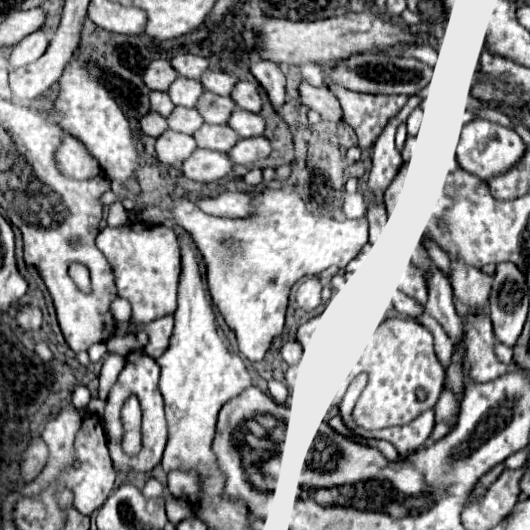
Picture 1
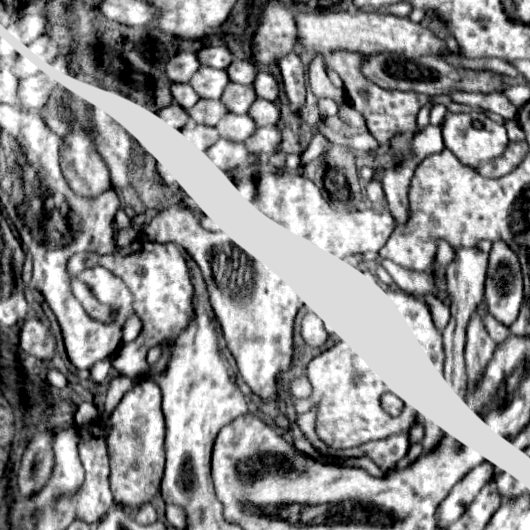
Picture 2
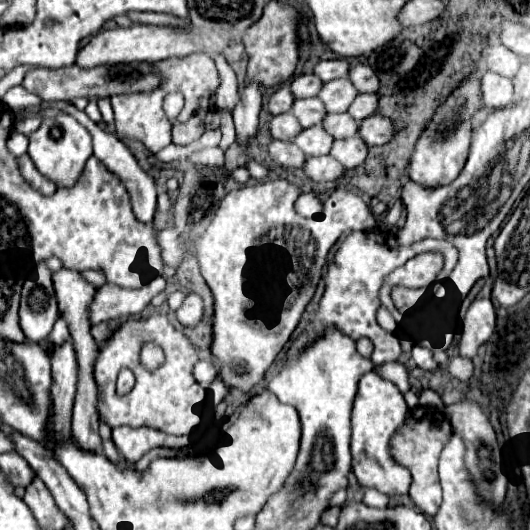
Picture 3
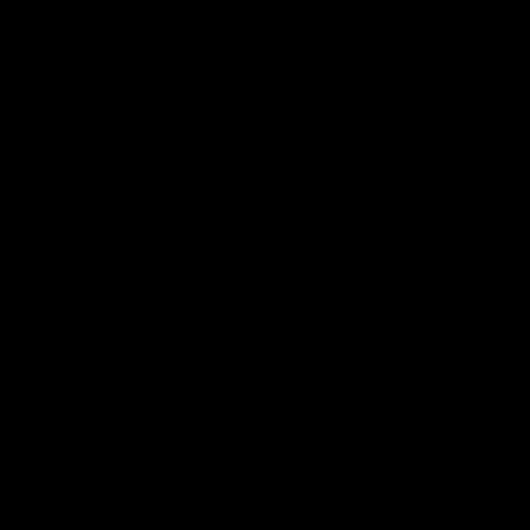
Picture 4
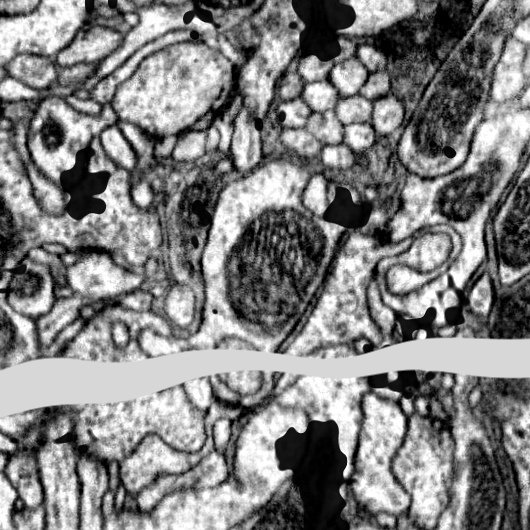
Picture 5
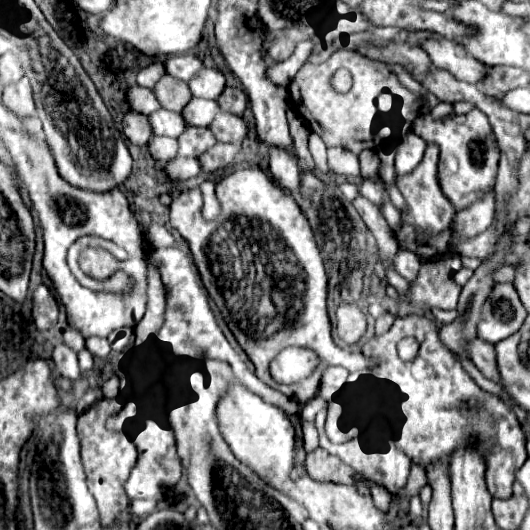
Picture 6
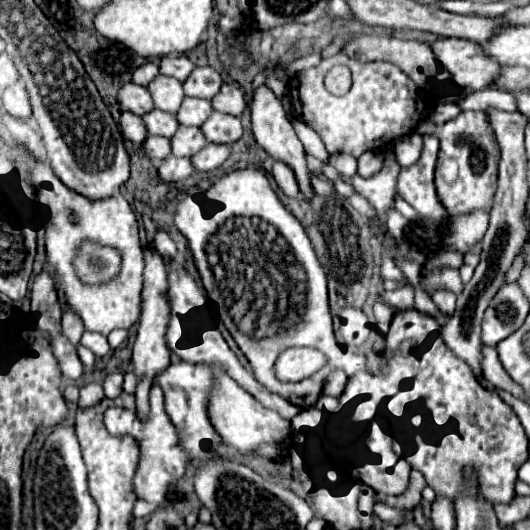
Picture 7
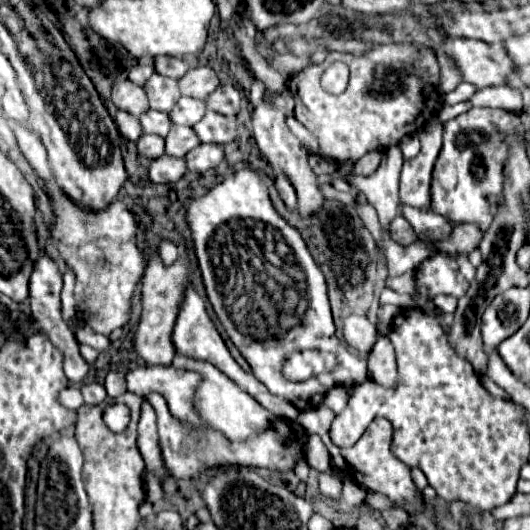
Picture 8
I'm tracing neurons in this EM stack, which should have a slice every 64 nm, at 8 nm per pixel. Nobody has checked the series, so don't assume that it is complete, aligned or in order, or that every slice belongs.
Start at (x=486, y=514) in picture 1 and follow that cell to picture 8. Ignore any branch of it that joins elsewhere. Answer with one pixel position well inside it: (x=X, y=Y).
(x=521, y=505)

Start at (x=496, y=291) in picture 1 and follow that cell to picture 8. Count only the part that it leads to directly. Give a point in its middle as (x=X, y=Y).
(x=507, y=313)

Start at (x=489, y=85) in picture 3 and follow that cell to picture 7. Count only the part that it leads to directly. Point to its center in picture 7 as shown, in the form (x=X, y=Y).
(x=16, y=100)

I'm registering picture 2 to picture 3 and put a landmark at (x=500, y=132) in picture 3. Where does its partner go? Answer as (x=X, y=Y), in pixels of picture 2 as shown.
(x=26, y=136)

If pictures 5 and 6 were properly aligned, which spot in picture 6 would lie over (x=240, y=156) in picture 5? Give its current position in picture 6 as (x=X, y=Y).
(x=288, y=167)

